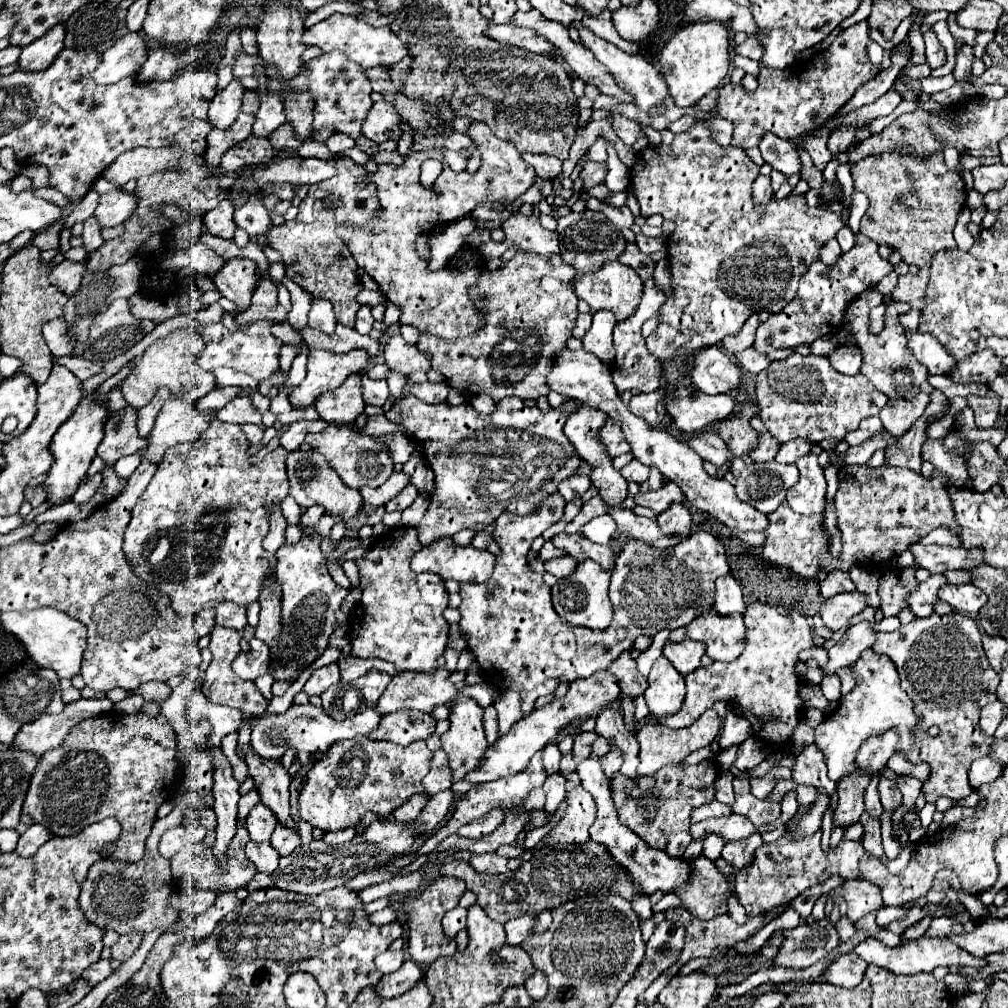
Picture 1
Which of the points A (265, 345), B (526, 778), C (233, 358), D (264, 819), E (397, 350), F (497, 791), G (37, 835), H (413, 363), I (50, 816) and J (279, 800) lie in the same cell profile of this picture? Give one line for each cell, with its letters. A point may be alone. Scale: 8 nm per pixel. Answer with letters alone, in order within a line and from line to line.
A C
B F
D
E H
G
I
J

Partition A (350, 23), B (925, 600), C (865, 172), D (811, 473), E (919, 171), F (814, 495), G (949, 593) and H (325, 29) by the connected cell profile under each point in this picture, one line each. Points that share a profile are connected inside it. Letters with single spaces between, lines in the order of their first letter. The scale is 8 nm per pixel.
A H
B
C E
D F
G

